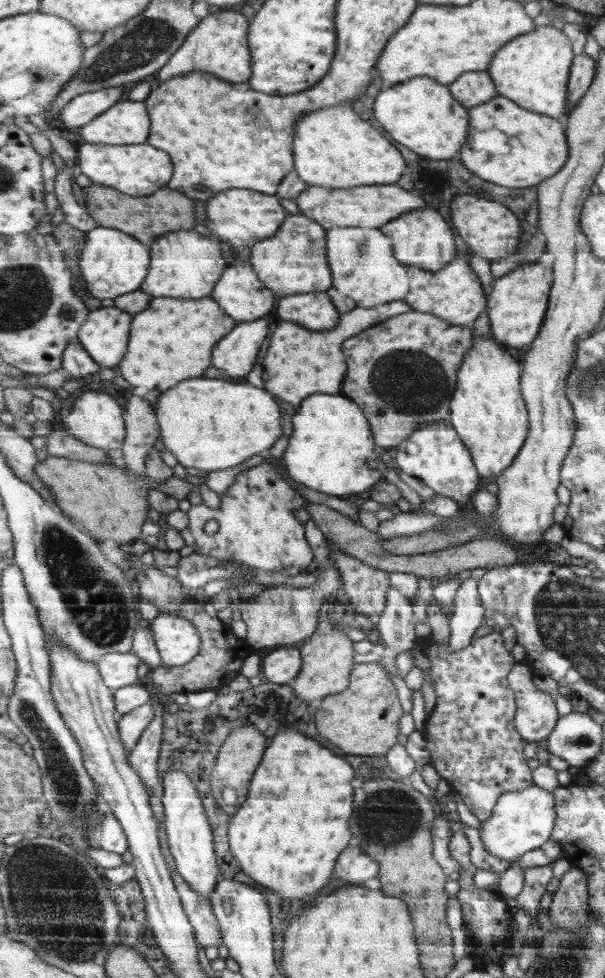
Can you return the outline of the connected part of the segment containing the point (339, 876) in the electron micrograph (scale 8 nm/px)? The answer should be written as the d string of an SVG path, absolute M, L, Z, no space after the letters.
M352 846L348 852L344 852L344 856L340 856L340 864L336 864L336 878L332 878L332 888L328 886L326 892L338 888L338 880L342 884L348 882L348 885L361 885L376 877L378 870L379 864L370 860L370 856L366 856L358 846Z

